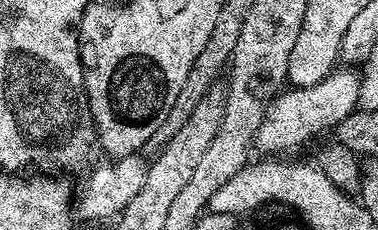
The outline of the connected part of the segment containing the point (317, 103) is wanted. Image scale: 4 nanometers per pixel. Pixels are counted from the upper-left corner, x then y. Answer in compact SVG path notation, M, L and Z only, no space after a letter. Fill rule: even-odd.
M353 69L334 70L332 74L323 81L311 85L308 89L289 89L270 99L264 112L264 118L255 134L255 147L261 151L289 151L292 147L297 147L300 143L308 141L312 135L319 131L332 132L348 115L352 115L358 110L357 98L359 97L359 85L361 84L360 74Z

